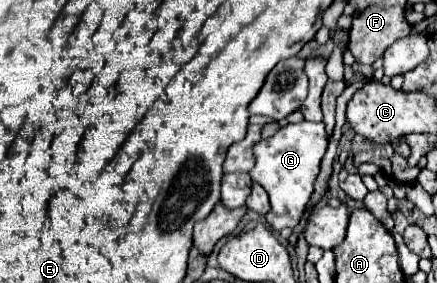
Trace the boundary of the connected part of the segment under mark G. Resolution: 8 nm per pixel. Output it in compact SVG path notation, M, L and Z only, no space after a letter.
M289 123L281 127L273 137L261 139L255 147L255 167L249 171L251 179L259 183L271 199L271 211L265 215L267 223L281 231L285 227L295 227L303 217L305 205L313 193L313 183L319 173L321 159L327 149L327 135L323 123Z

